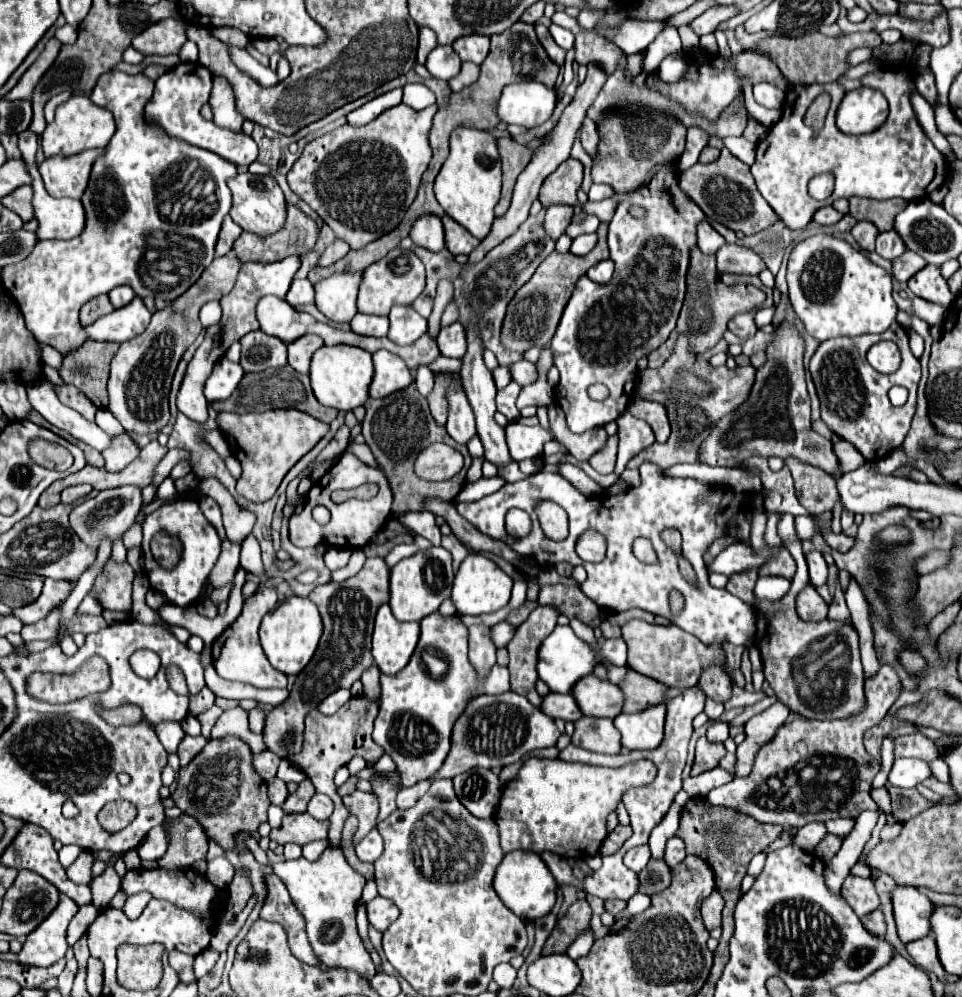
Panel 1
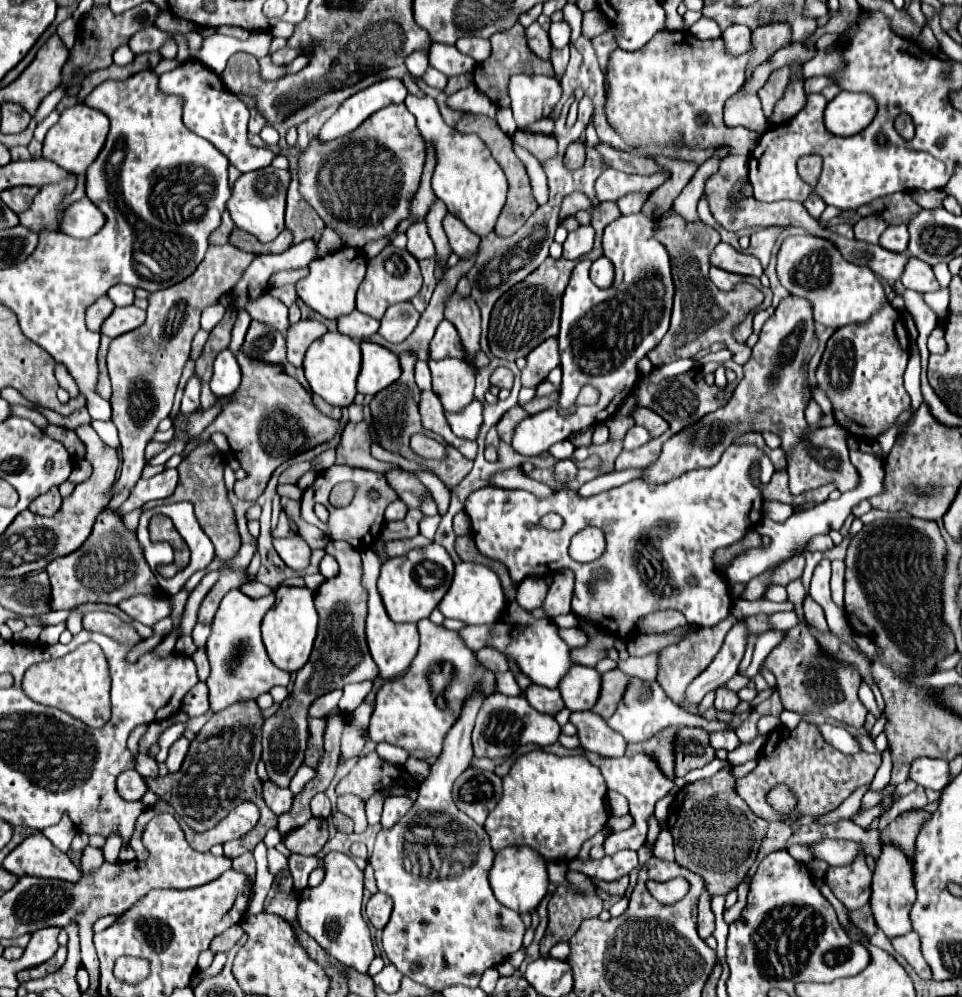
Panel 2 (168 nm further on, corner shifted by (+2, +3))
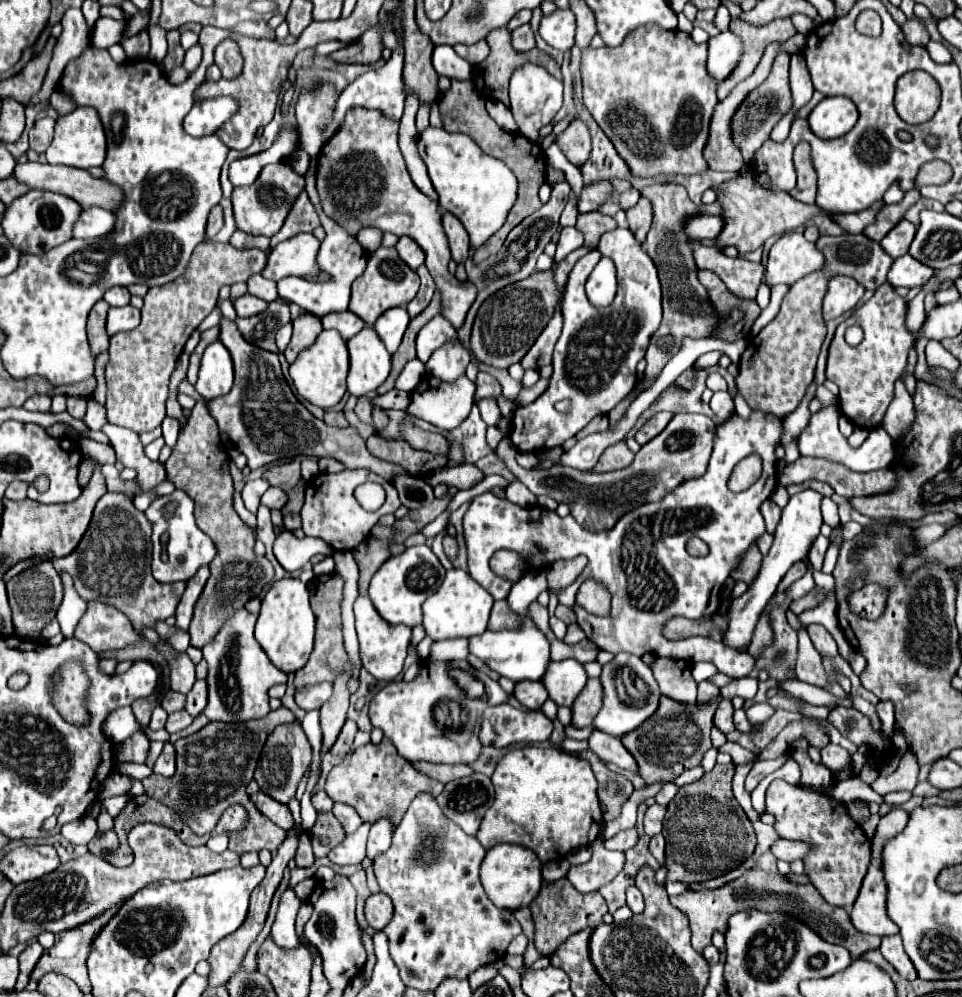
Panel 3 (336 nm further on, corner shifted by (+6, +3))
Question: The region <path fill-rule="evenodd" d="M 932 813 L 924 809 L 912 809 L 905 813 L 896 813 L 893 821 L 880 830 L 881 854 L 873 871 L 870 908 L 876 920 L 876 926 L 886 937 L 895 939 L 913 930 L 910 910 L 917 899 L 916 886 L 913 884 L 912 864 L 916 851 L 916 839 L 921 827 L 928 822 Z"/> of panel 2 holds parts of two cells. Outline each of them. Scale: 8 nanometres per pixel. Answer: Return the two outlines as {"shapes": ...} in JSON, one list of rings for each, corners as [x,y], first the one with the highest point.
{"shapes":[[[[912,809],[905,813],[896,813],[893,821],[886,828],[880,830],[880,847],[897,846],[903,850],[908,862],[914,862],[916,839],[921,827],[928,822],[932,813],[924,809]]],[[[885,846],[881,848],[880,858],[875,864],[869,904],[876,926],[891,940],[913,930],[910,910],[917,899],[916,886],[913,884],[913,862],[908,862],[903,850],[897,846]]]]}

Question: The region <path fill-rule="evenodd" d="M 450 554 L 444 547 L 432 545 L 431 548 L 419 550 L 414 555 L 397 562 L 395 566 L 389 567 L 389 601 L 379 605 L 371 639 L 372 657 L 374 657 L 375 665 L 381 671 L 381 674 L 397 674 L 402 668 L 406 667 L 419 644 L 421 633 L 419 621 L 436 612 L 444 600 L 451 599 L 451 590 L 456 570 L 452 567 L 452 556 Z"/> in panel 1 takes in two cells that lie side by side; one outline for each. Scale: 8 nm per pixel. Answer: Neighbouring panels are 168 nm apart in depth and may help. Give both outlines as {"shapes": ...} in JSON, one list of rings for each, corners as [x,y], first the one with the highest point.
{"shapes":[[[[431,546],[389,567],[389,601],[392,614],[398,622],[422,621],[436,612],[442,602],[451,599],[455,577],[451,553],[444,547]]],[[[385,603],[376,612],[371,639],[372,657],[381,674],[393,675],[406,667],[419,644],[419,621],[398,622]]]]}

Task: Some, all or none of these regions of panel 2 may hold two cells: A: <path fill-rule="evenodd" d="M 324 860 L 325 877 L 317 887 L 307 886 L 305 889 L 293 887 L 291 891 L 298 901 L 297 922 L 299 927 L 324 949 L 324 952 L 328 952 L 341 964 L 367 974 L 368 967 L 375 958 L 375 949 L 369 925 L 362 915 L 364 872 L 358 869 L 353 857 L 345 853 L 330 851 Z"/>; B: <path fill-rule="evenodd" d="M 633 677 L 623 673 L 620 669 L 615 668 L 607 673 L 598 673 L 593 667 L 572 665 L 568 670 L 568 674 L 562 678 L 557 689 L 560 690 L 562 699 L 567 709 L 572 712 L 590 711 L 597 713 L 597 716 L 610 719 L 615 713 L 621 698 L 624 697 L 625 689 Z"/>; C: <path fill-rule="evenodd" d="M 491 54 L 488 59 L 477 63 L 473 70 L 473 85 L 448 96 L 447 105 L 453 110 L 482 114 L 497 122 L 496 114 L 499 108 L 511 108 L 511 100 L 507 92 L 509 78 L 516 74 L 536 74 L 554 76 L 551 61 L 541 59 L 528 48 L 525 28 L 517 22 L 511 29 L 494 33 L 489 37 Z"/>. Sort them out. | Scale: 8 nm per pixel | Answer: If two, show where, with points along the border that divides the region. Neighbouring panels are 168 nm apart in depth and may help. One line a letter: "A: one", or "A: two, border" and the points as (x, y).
A: one
B: two, border (602, 674), (599, 696), (592, 709)
C: two, border (473, 85), (486, 95), (499, 107)

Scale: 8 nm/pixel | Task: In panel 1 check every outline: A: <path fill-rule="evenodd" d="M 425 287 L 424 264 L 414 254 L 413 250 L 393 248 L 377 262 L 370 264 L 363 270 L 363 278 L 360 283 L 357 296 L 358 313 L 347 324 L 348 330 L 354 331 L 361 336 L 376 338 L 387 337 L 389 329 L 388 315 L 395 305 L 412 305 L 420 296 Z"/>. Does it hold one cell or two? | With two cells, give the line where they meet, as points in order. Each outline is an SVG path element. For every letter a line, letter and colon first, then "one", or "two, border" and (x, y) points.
A: two, border (358, 312), (372, 314), (386, 317)

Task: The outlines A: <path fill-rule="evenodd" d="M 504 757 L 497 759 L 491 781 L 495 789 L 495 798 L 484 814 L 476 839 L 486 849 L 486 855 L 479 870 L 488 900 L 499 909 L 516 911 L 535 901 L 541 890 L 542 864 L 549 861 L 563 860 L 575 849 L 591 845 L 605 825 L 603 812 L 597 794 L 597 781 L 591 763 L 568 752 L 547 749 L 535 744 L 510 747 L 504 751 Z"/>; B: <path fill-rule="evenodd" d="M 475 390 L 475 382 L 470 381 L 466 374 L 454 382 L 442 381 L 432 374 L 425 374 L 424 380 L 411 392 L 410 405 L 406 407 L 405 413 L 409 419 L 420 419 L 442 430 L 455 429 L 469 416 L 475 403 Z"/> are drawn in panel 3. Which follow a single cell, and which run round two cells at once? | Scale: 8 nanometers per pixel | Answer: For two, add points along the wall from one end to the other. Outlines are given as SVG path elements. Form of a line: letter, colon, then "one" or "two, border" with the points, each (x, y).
A: two, border (486, 849), (500, 842), (521, 844), (529, 848), (542, 863)
B: one

